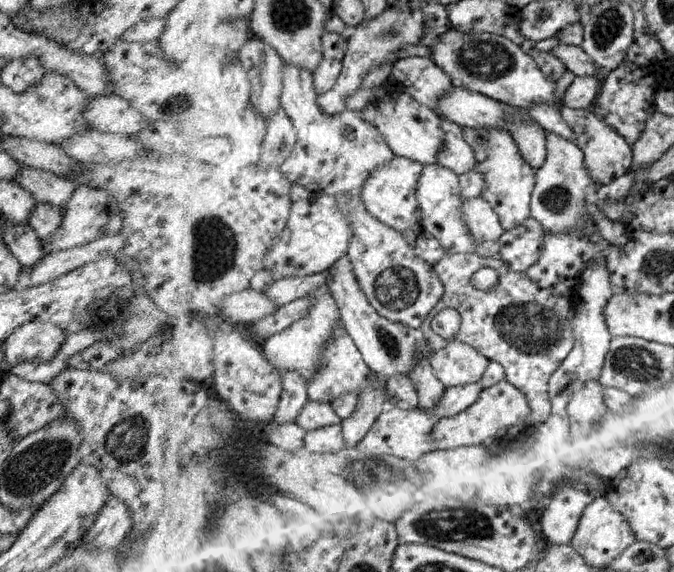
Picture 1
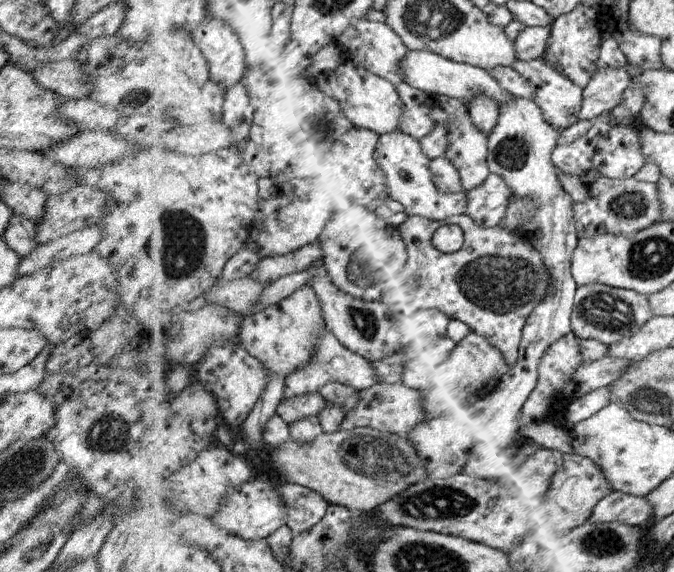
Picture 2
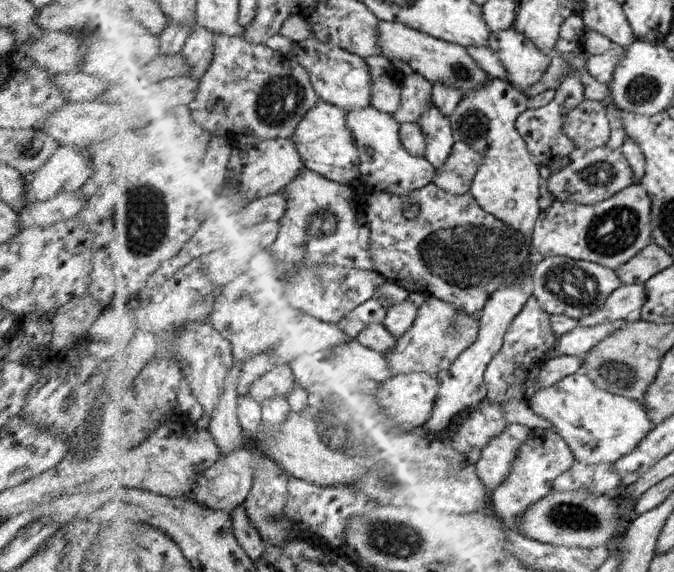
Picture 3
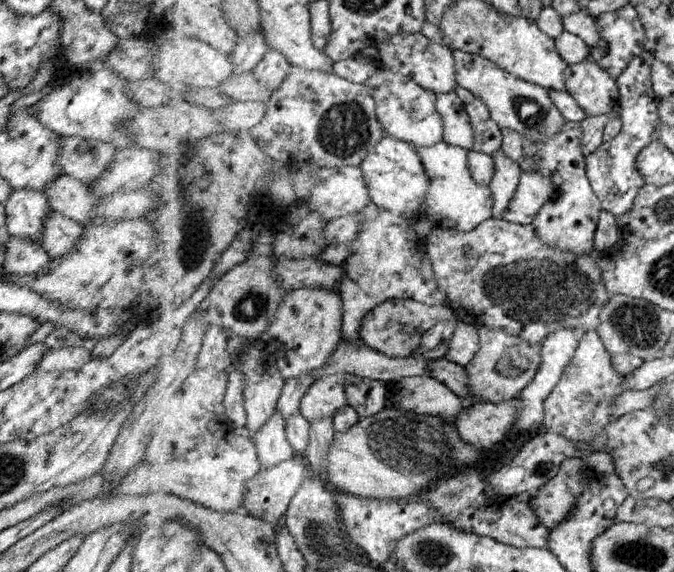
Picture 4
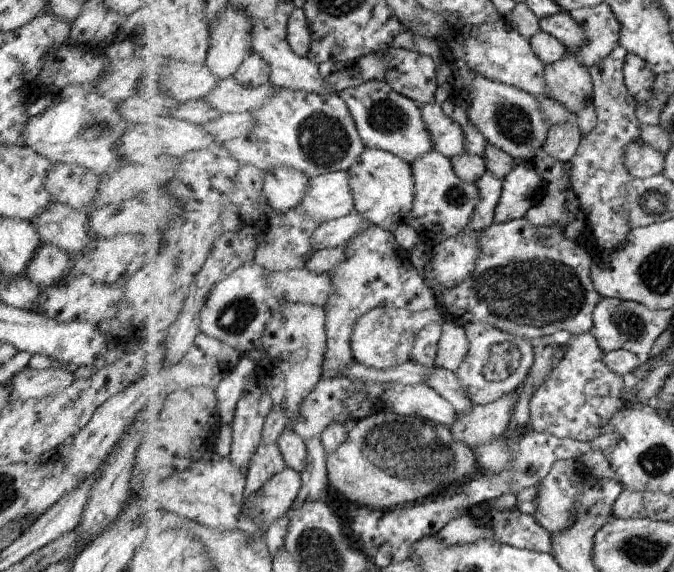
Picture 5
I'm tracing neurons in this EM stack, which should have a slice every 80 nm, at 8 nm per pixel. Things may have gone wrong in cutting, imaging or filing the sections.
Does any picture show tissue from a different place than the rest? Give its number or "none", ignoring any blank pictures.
none

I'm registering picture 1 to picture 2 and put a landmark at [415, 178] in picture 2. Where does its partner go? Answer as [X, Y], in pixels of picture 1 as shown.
[457, 217]

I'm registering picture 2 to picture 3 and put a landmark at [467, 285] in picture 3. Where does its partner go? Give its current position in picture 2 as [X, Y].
[506, 314]

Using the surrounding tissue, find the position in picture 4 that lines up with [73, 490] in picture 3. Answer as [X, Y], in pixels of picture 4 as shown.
[115, 494]

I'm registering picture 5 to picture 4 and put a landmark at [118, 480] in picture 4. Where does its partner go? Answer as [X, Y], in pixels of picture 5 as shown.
[109, 498]

